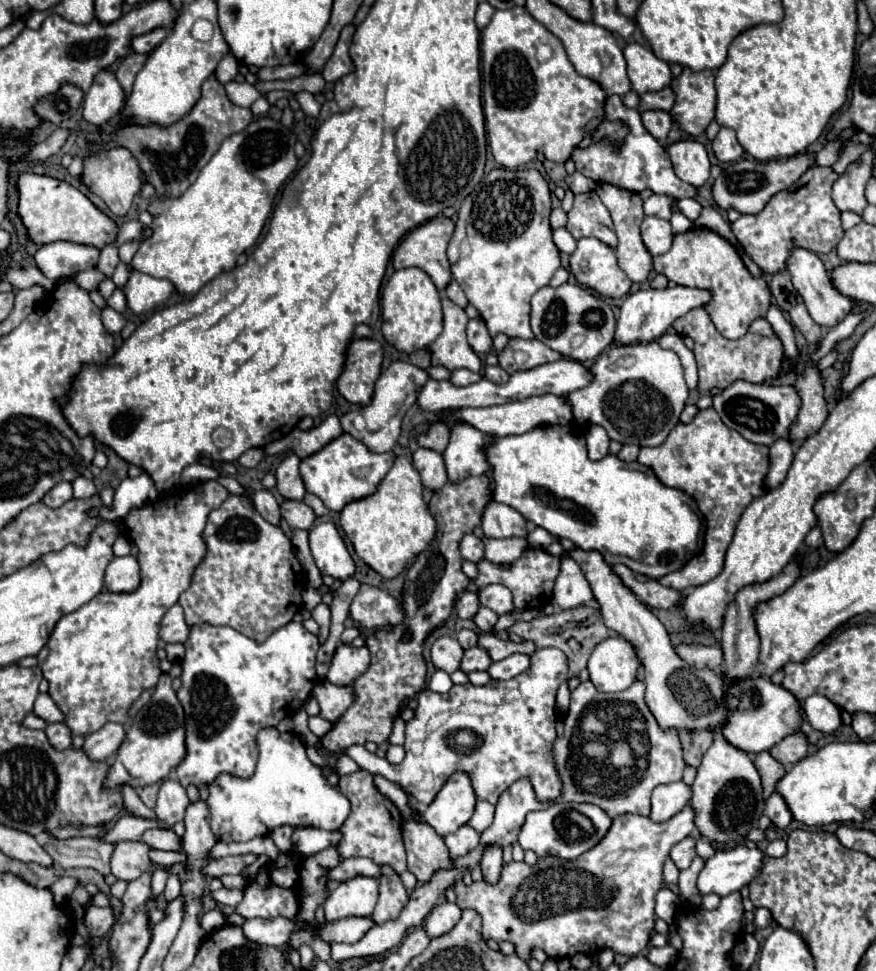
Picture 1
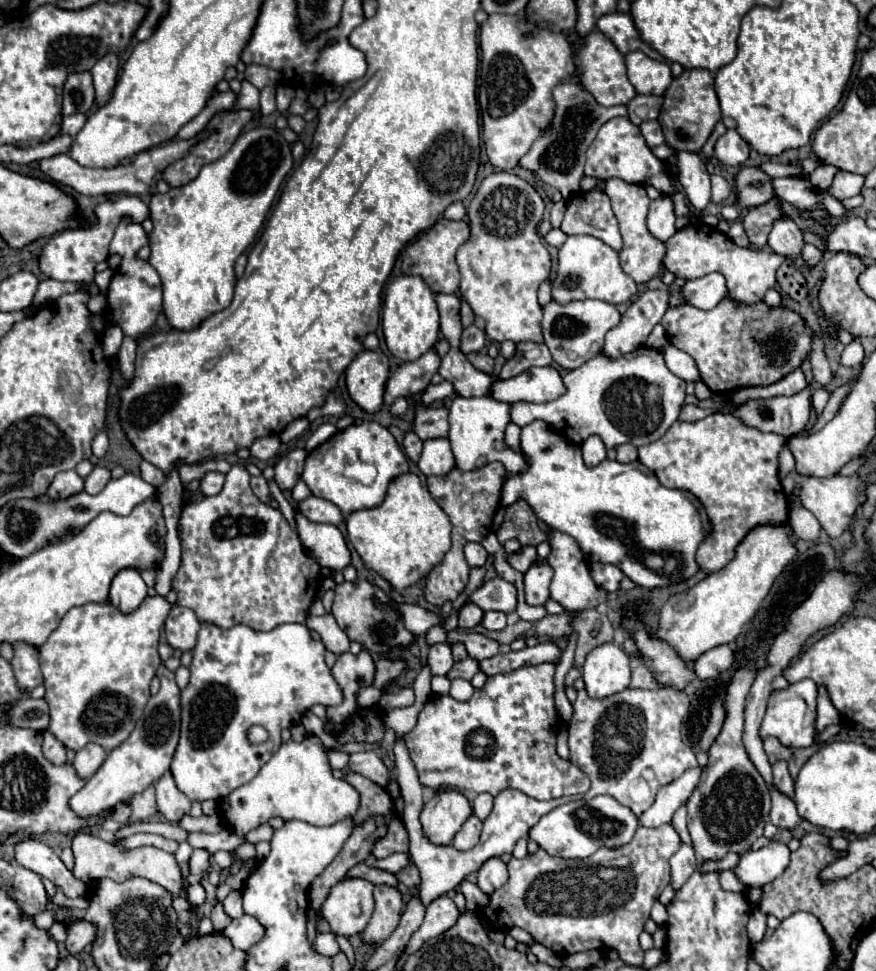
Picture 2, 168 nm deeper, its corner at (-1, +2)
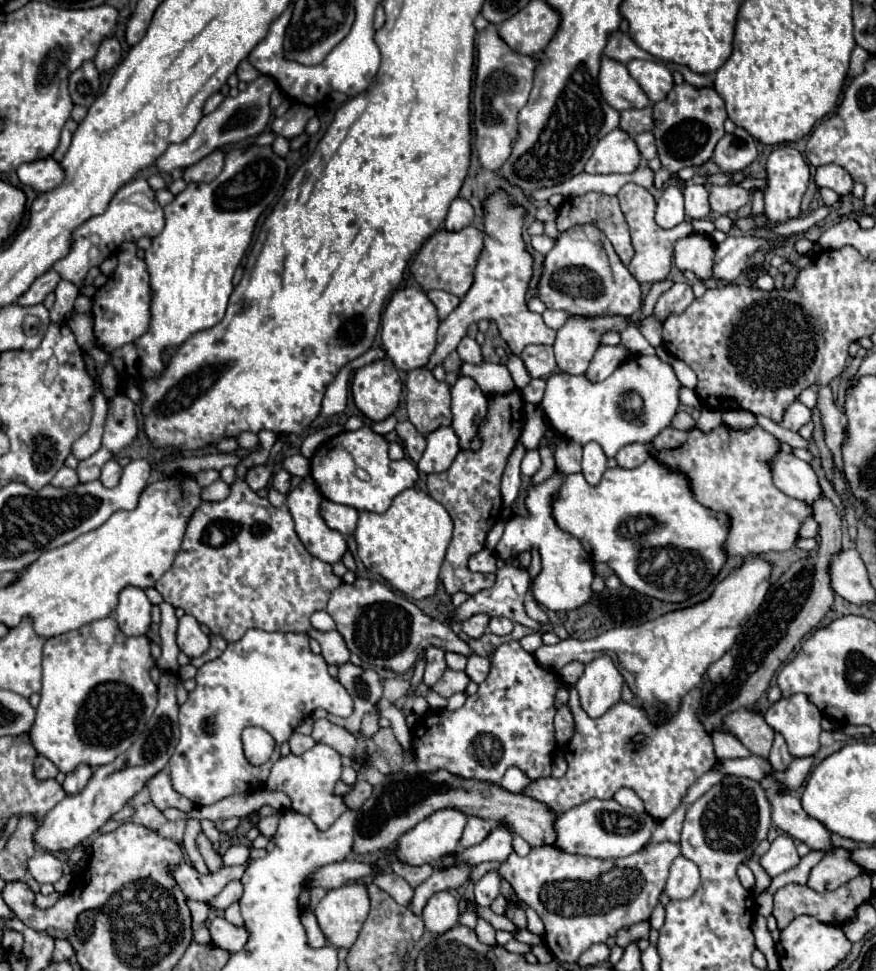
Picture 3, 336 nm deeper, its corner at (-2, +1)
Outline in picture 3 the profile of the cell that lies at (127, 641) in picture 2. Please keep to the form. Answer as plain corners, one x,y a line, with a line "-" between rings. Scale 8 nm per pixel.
113,617
97,619
97,621
89,623
89,625
83,625
81,629
75,629
75,631
69,631
69,633
63,633
63,635
47,639
47,643
43,647
43,689
41,689
41,701
39,701
39,707
35,709
35,713
37,713
35,715
35,723
29,729
29,733
27,733
31,743
33,743
33,747
35,747
35,751
37,751
37,755
47,757
65,775
75,771
77,765
81,765
81,763
85,763
85,765
95,769
99,765
107,765
107,763
115,761
117,755
125,753
137,741
137,737
145,729
145,723
151,719
151,715
155,711
155,705
157,705
157,685
149,677
149,669
153,665
155,665
155,661
153,661
151,651
149,651
149,639
147,637
125,637

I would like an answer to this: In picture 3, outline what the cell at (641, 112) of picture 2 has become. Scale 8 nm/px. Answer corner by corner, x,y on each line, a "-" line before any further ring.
651,107
645,109
627,109
621,111
621,123
619,129
623,129
625,133
629,133
631,137
651,131
653,129
653,115
651,115

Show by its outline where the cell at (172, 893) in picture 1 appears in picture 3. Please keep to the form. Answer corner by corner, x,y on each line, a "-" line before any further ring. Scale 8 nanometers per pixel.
189,901
187,903
189,909
191,909
191,915
193,915
193,923
195,925
203,925
211,913
211,907
207,903
199,903
199,901

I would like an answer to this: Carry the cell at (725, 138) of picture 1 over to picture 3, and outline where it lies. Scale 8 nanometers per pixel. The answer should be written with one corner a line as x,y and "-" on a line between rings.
737,127
733,133
727,133
715,147
713,161
723,173
735,173
749,167
757,157
757,147
753,137

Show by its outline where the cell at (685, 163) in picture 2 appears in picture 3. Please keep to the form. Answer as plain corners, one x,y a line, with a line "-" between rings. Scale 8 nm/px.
687,183
685,189
685,215
687,219
705,219
709,215
709,191
703,185
695,185
695,183

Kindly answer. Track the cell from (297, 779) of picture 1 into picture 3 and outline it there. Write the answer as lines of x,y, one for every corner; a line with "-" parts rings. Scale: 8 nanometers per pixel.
317,743
313,749
309,749
303,755
291,753
287,757
281,757
273,765
265,787
285,791
293,801
291,805
293,811
311,817
311,821
317,825
319,831
327,831
333,825
333,821
347,811
343,797
333,795
333,787
339,781
339,777
341,777
341,755
333,747

